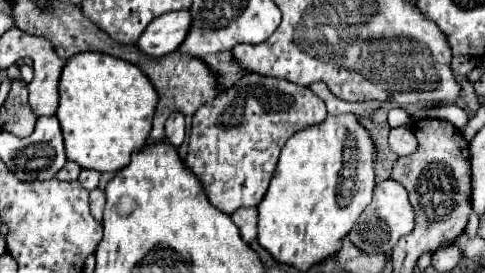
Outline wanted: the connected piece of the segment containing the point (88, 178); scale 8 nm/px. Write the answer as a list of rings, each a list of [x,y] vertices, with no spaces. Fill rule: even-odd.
[[[81,170],[81,174],[79,174],[79,182],[87,188],[87,190],[95,190],[97,188],[97,184],[99,184],[99,172],[95,172],[95,170]]]

